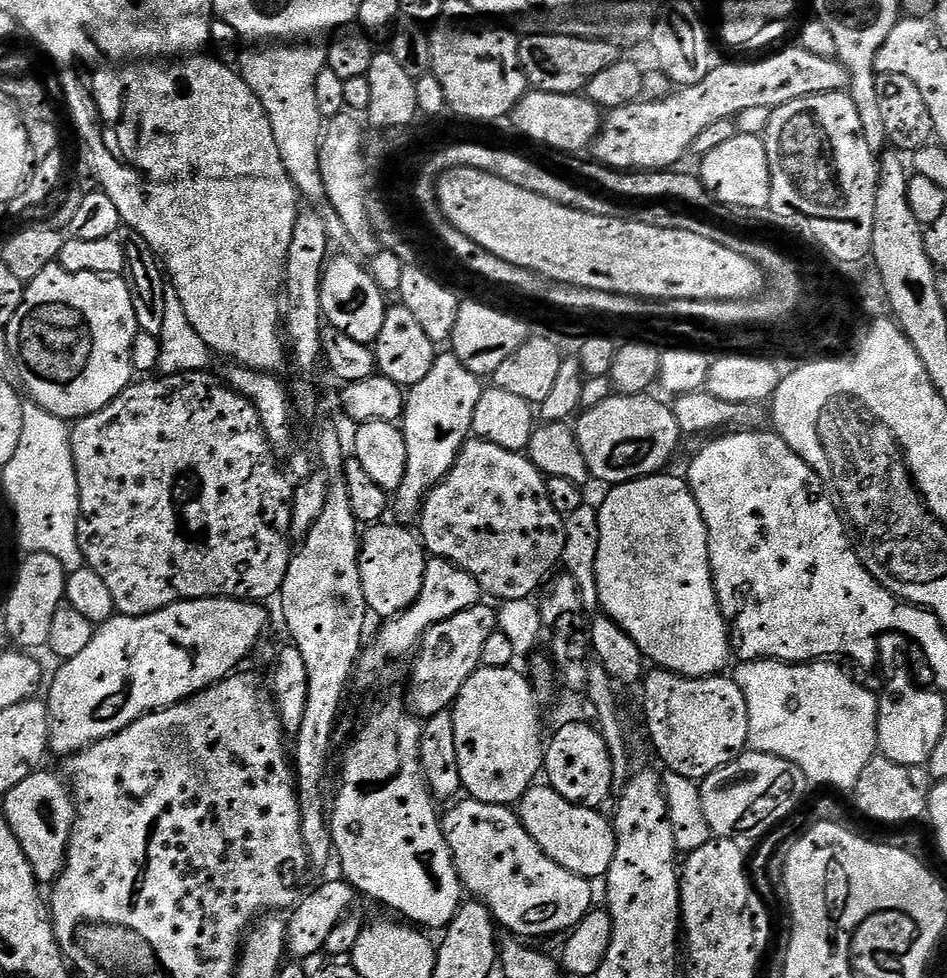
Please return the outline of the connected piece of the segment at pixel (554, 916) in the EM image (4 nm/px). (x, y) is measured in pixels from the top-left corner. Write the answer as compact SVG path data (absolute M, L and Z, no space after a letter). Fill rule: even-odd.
M463 799L441 821L461 885L486 904L495 921L509 933L516 934L520 929L546 936L575 928L593 909L593 883L550 859L509 805ZM520 912L525 912L523 920Z

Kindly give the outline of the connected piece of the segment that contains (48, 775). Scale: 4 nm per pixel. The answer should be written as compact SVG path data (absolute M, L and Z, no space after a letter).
M44 771L32 772L22 782L18 782L18 786L3 793L2 814L18 838L37 881L46 886L46 883L55 883L67 863L68 842L76 820L76 801L69 785L59 775L56 777L54 773Z

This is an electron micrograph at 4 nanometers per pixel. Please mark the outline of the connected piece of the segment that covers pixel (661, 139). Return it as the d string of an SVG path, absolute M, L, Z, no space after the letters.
M801 46L788 48L777 56L768 56L765 60L756 60L753 64L721 63L718 68L710 70L701 81L673 91L671 95L660 99L641 99L639 102L625 105L623 108L611 109L603 117L600 135L594 141L594 153L601 165L613 170L668 170L684 155L692 152L692 144L713 122L722 122L736 118L740 112L756 106L773 110L801 96L811 96L818 92L835 92L849 87L850 73L839 59L819 57L807 52Z

